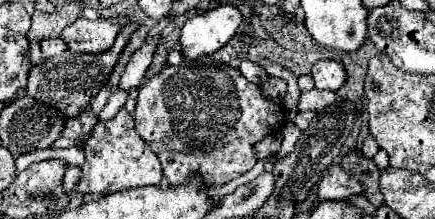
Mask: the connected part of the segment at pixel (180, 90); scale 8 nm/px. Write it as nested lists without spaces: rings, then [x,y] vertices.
[[[189,60],[163,68],[157,76],[139,88],[133,118],[139,136],[159,156],[163,174],[171,186],[187,184],[195,174],[199,174],[207,186],[221,186],[239,178],[255,166],[257,160],[253,144],[281,128],[285,122],[285,112],[281,104],[267,100],[257,84],[247,82],[237,68],[213,60]]]

